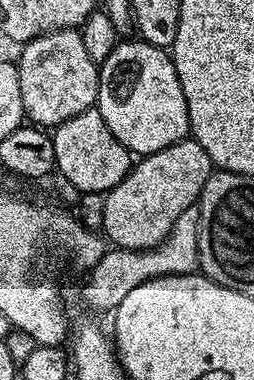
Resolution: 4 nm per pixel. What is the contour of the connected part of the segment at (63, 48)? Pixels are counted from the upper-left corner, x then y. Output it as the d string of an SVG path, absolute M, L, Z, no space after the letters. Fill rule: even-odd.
M61 28L45 32L21 45L19 52L22 53L16 56L16 63L20 74L20 98L24 101L26 120L31 125L53 130L68 122L68 118L76 118L76 114L95 107L99 65L88 58L81 31Z

